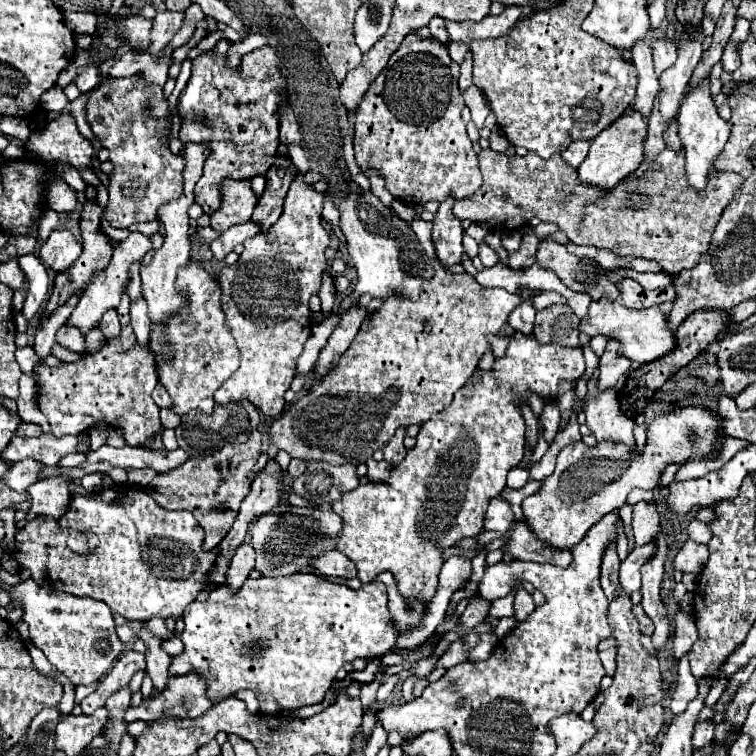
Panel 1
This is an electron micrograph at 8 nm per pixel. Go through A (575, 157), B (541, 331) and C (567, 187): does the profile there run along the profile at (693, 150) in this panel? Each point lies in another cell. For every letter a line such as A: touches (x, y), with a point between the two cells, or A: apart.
A: apart
B: apart
C: touches (687, 179)

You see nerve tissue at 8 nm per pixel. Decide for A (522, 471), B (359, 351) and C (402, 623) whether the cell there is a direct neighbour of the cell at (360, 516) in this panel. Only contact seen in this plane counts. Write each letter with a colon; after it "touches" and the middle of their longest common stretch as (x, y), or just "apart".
A: touches (515, 465)
B: touches (446, 408)
C: touches (396, 583)

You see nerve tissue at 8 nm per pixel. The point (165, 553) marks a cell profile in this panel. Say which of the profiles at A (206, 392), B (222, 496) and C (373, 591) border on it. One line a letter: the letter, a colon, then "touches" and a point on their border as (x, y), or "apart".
A: apart
B: touches (183, 509)
C: touches (191, 602)

